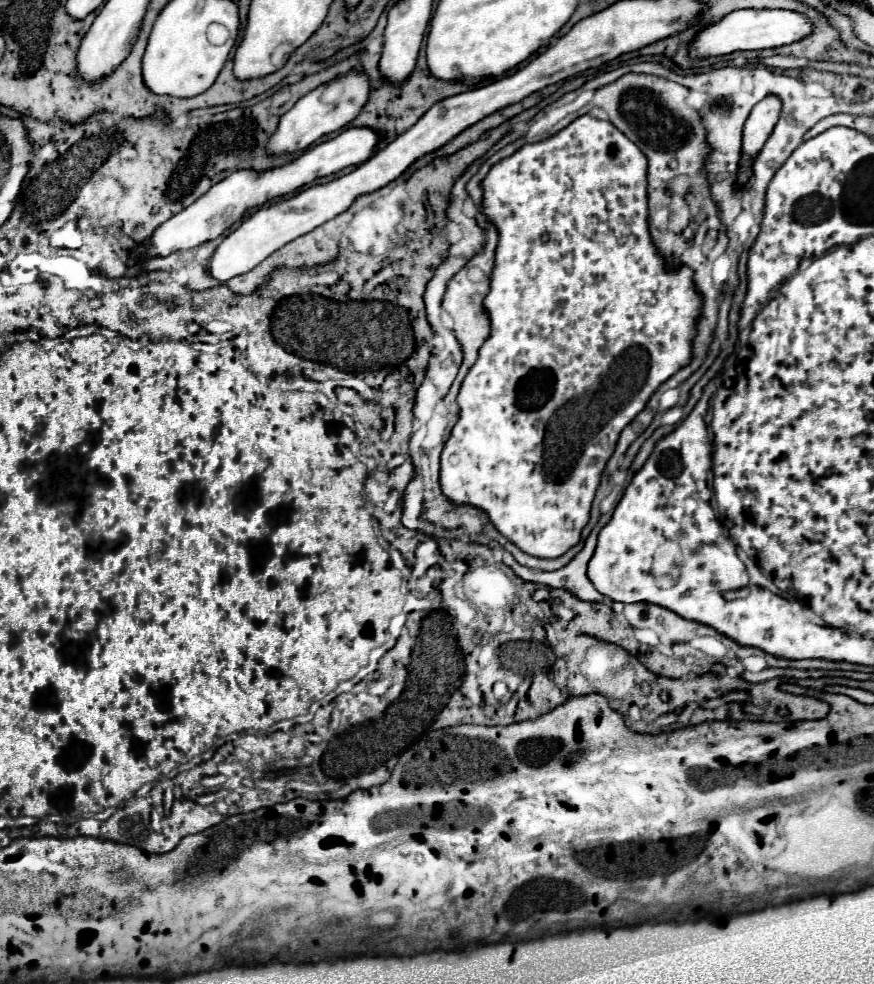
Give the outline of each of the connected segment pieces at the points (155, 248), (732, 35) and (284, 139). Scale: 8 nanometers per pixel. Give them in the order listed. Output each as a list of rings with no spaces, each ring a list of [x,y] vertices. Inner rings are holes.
[[[346,128],[342,130],[336,138],[332,140],[326,140],[318,146],[314,146],[312,150],[304,152],[298,160],[286,164],[286,166],[280,166],[280,168],[274,168],[274,170],[268,170],[264,174],[256,174],[256,172],[248,172],[248,170],[238,170],[234,172],[232,176],[228,176],[226,180],[214,184],[200,200],[196,200],[192,206],[188,206],[186,210],[178,212],[176,216],[172,216],[170,220],[166,220],[164,224],[160,224],[152,236],[148,236],[146,240],[142,240],[140,244],[132,246],[128,250],[128,260],[126,260],[126,266],[132,268],[140,262],[146,262],[146,260],[152,260],[152,258],[158,258],[158,256],[168,256],[176,250],[182,250],[182,248],[194,248],[194,246],[200,246],[202,242],[206,240],[212,240],[212,238],[218,238],[220,234],[224,234],[236,220],[242,218],[242,214],[252,208],[252,206],[260,206],[264,204],[266,200],[270,198],[278,198],[278,196],[284,196],[284,194],[290,194],[294,192],[296,188],[300,186],[306,186],[310,184],[312,180],[320,178],[320,176],[328,176],[328,174],[336,174],[340,172],[342,168],[348,168],[348,166],[360,166],[364,164],[366,160],[370,160],[376,150],[378,150],[378,144],[382,142],[384,134],[380,132],[374,132],[374,128]]]
[[[734,10],[726,14],[722,20],[706,26],[688,42],[690,58],[710,58],[722,56],[736,50],[762,50],[762,48],[776,48],[784,44],[792,44],[802,40],[812,30],[810,20],[804,14],[790,12],[790,10]]]
[[[348,72],[346,76],[332,80],[330,84],[322,84],[304,98],[300,98],[292,110],[288,110],[280,122],[278,128],[270,134],[270,140],[266,142],[266,152],[270,156],[284,156],[284,154],[294,154],[294,152],[304,152],[310,144],[314,144],[318,138],[324,134],[336,132],[350,124],[362,106],[368,100],[368,76]]]

